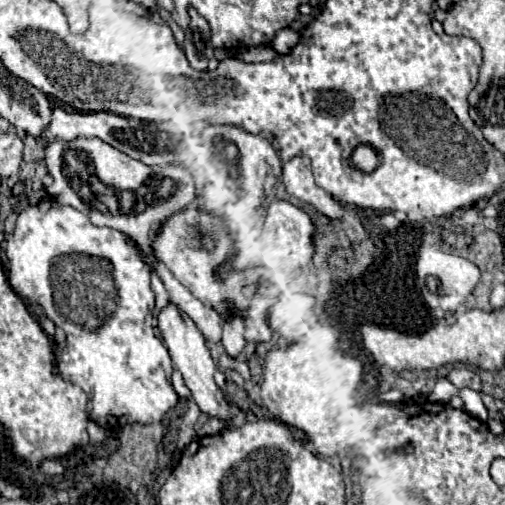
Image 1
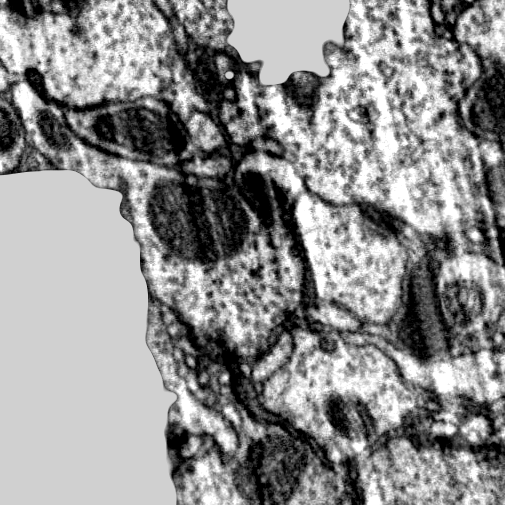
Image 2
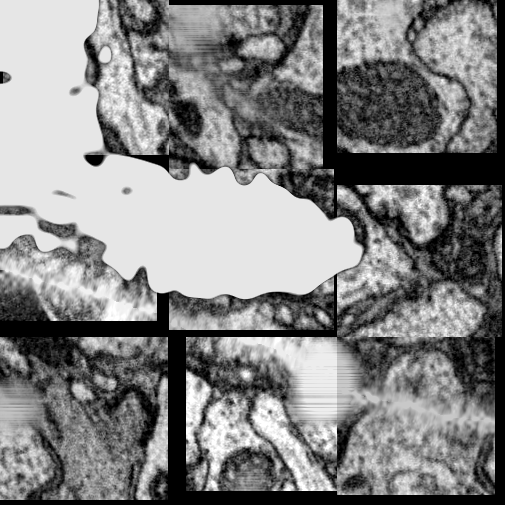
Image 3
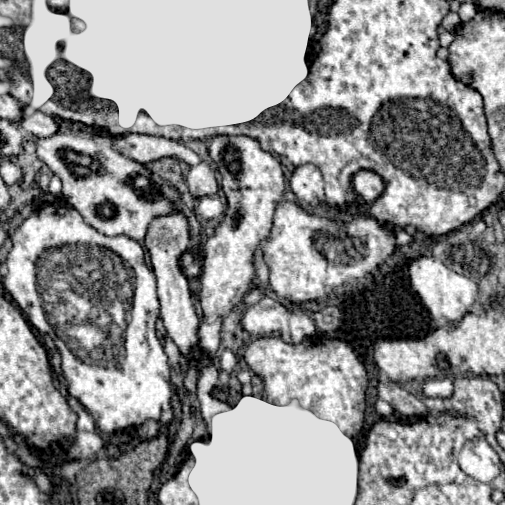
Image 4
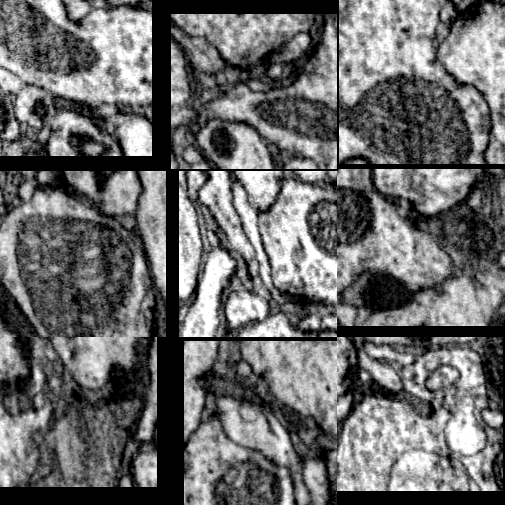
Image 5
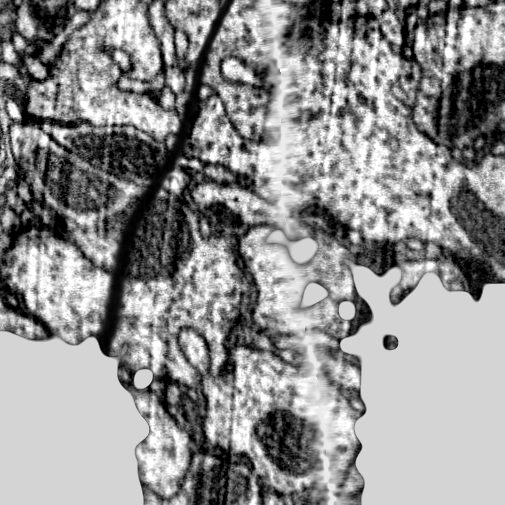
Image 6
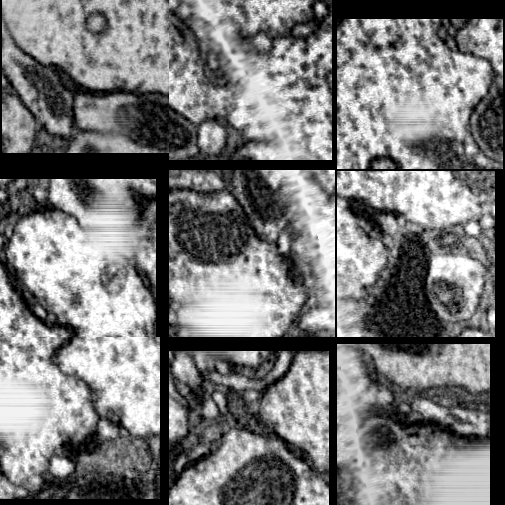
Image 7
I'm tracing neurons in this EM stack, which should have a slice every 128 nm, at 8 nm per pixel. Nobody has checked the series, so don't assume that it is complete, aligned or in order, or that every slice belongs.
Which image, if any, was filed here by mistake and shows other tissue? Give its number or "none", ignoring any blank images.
none

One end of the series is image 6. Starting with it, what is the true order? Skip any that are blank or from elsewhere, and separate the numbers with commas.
6, 2, 7, 1, 4, 5, 3

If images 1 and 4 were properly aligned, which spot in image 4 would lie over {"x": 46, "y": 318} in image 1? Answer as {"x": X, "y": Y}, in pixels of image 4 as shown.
{"x": 50, "y": 329}

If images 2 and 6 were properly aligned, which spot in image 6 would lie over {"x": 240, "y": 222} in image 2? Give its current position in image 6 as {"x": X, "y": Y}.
{"x": 183, "y": 240}

